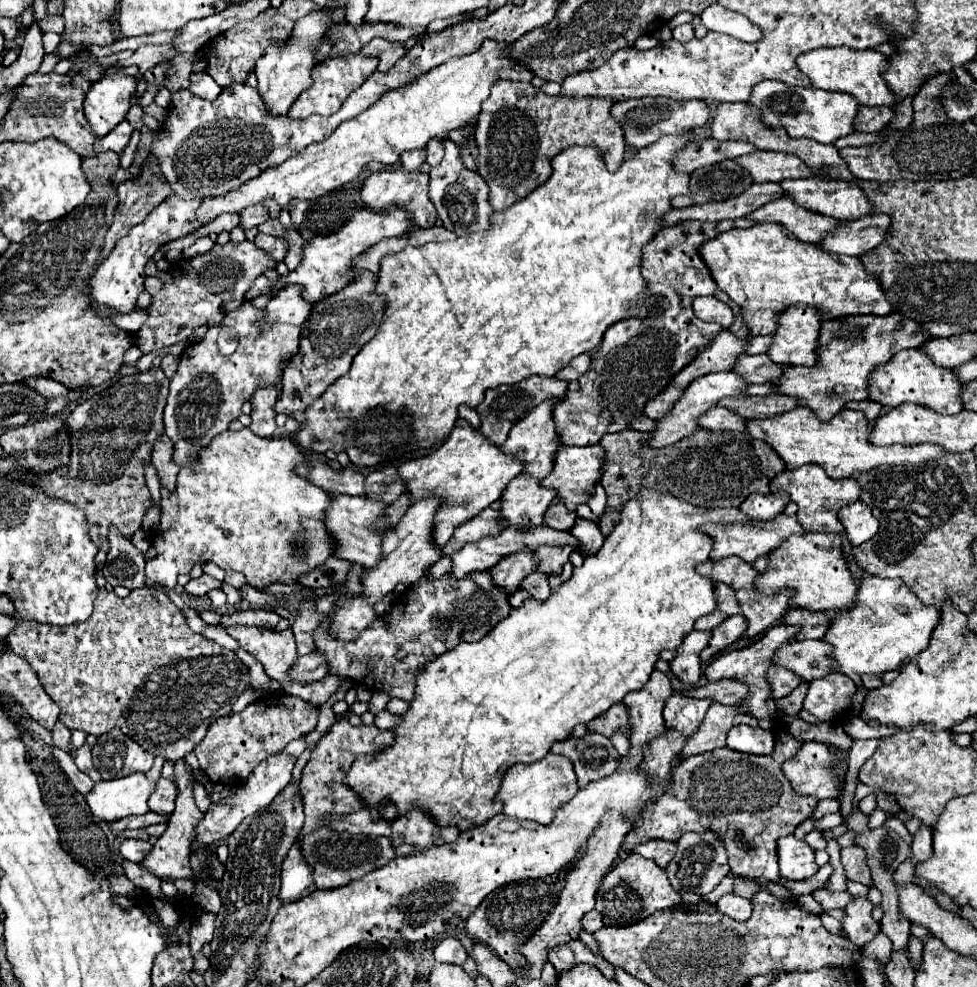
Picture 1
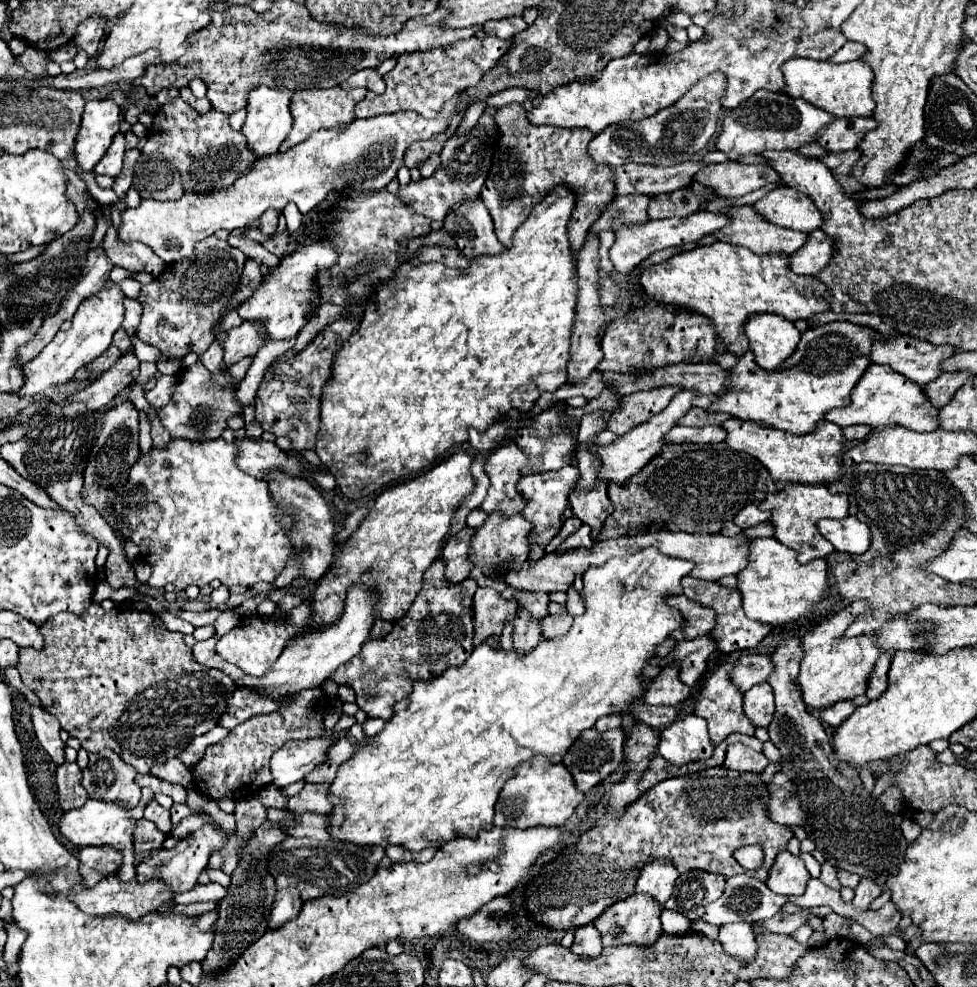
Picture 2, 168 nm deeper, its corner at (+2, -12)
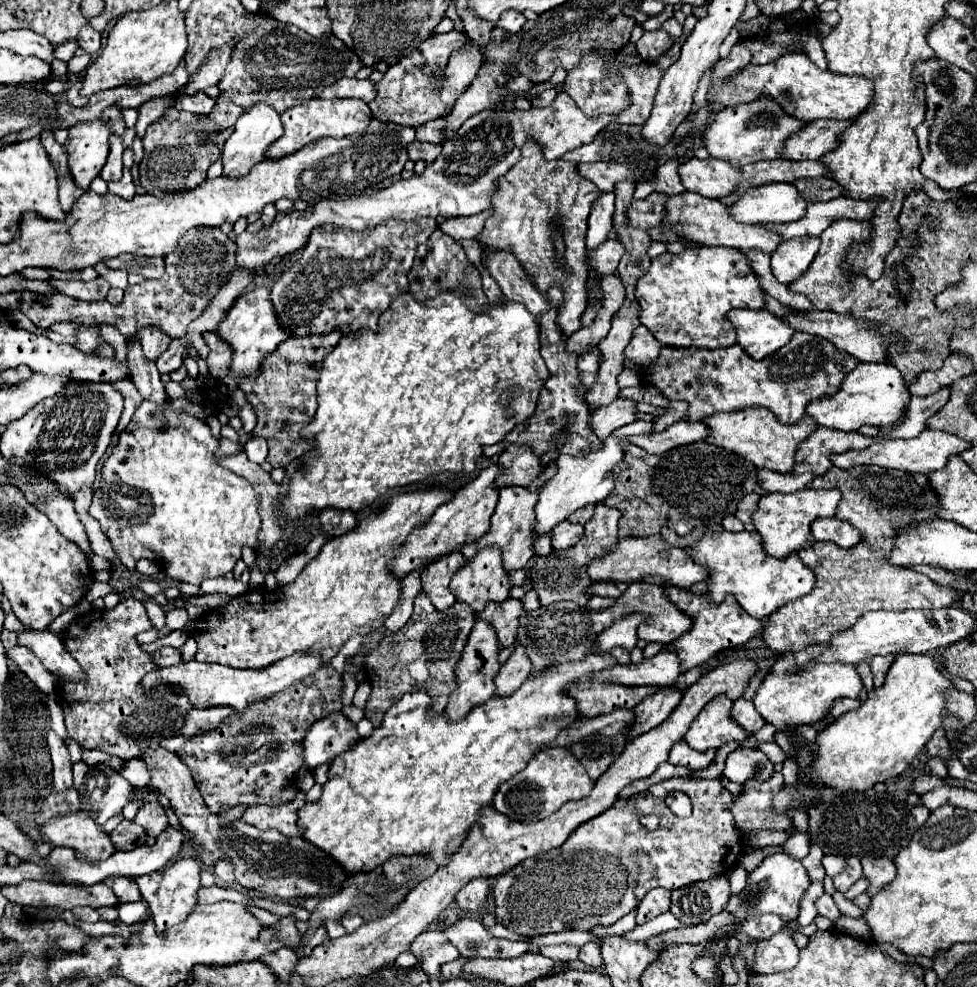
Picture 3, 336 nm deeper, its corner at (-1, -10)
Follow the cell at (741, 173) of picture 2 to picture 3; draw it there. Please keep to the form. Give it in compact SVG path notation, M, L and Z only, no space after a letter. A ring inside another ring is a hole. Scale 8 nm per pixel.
M690 159L678 167L678 175L686 191L694 191L710 199L730 195L742 177L740 169L720 159Z

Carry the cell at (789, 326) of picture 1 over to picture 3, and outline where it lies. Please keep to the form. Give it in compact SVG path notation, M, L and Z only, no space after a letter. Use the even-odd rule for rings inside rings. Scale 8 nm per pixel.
M734 309L726 319L736 329L738 345L752 357L764 359L790 341L792 329L766 309Z

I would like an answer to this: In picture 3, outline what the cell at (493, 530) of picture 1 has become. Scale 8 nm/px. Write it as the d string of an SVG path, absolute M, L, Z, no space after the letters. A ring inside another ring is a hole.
M450 553L438 559L438 563L430 563L430 567L426 567L426 571L420 575L422 591L430 597L436 611L444 611L456 601L456 597L448 591L448 585L454 571L458 571L462 565L466 565L462 553Z

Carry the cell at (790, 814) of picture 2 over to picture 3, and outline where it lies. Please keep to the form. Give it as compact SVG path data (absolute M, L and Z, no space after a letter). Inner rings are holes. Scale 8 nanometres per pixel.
M774 773L768 781L748 779L742 787L742 795L730 807L738 831L752 833L756 829L788 829L792 825L788 815L776 815L770 809L772 797L784 787L782 773Z

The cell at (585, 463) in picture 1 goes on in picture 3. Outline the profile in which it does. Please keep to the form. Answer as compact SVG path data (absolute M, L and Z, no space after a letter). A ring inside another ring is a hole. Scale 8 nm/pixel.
M506 487L500 489L500 499L498 499L498 507L492 515L490 521L490 531L486 535L482 535L482 539L476 539L476 551L486 549L486 547L498 547L502 553L502 565L506 567L506 571L512 569L522 569L532 557L532 543L538 539L534 535L534 505L538 501L538 493L532 493L524 487Z

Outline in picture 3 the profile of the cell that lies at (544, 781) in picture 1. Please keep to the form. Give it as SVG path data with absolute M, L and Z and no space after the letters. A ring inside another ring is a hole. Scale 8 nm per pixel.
M550 747L538 751L534 759L518 773L514 779L508 779L498 789L498 795L494 795L492 807L504 815L508 815L514 821L520 823L534 823L540 819L550 817L554 811L558 811L566 801L576 801L586 797L594 787L594 781L586 775L586 769L578 759L574 759L572 751L566 747Z

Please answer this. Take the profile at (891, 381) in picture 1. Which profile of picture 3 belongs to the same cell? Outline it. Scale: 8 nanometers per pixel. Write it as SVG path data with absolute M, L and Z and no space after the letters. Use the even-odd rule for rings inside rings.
M858 363L854 371L842 381L838 395L824 395L822 399L812 399L806 413L818 423L818 427L840 429L840 431L858 431L862 425L896 425L904 415L904 409L910 401L908 387L900 371L888 363Z

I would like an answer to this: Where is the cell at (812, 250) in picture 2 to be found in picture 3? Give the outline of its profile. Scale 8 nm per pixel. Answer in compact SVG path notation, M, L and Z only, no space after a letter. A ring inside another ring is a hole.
M798 237L790 241L782 241L772 255L772 273L774 277L788 285L798 279L812 263L818 253L820 239L816 237Z

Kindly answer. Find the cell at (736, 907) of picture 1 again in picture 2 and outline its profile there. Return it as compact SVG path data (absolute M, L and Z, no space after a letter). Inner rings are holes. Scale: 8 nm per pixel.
M731 923L731 925L721 925L719 927L719 941L723 949L729 955L735 955L739 961L751 961L755 957L755 937L753 937L753 927L749 923Z

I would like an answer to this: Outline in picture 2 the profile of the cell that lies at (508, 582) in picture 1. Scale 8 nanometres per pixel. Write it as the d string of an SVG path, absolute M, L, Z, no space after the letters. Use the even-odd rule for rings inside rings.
M479 587L473 601L475 609L475 645L481 645L491 635L501 635L505 623L515 619L517 605L507 601L493 587Z

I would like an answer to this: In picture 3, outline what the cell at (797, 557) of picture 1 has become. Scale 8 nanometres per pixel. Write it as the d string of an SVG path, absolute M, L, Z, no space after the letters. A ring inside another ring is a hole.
M704 531L696 543L686 547L686 551L694 563L708 569L706 595L712 603L722 603L726 595L734 595L742 609L760 621L782 605L810 593L814 587L814 573L798 559L798 555L788 555L784 559L766 555L756 531Z

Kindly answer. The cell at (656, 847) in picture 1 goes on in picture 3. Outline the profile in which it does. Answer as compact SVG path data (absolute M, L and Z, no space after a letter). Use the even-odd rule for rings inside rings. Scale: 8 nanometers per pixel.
M652 889L650 895L646 895L640 901L638 909L636 909L636 913L638 913L636 915L636 923L644 925L646 921L666 913L668 909L670 909L670 891L666 891L666 889Z

